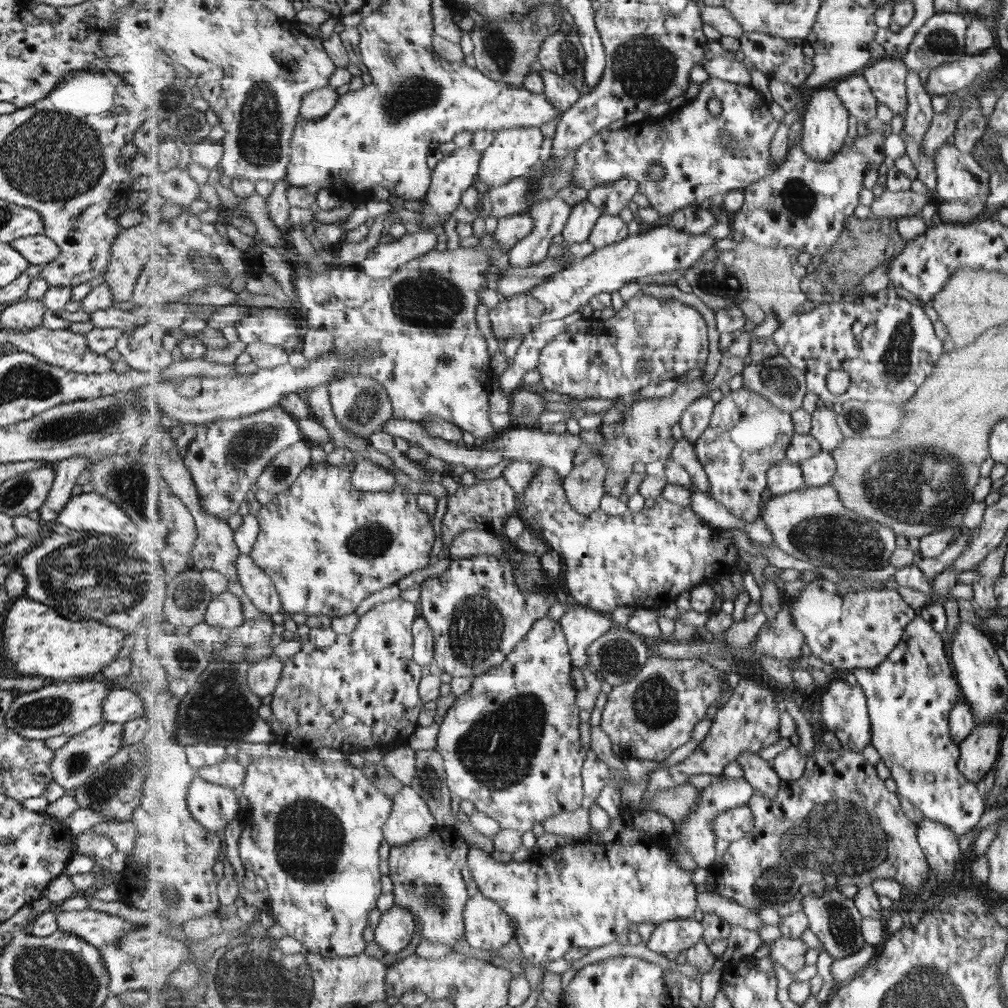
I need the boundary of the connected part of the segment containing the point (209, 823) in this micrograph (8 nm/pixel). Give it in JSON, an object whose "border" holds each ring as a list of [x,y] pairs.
{"border":[[[197,774],[188,792],[188,808],[192,816],[210,831],[222,832],[227,824],[241,819],[239,798],[229,787],[205,781]]]}

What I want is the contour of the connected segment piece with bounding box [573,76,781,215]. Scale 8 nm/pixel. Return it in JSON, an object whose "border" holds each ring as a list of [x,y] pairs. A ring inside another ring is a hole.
{"border":[[[710,76],[705,82],[700,85],[700,91],[698,95],[691,101],[686,102],[678,109],[669,111],[666,116],[661,120],[654,120],[652,118],[646,118],[640,122],[633,125],[624,125],[619,127],[618,130],[609,130],[609,128],[604,128],[600,133],[597,133],[591,140],[582,144],[577,151],[577,164],[574,166],[574,182],[573,184],[586,188],[589,192],[599,185],[605,185],[611,182],[617,182],[623,178],[632,178],[638,182],[638,192],[643,194],[650,206],[657,210],[660,215],[670,214],[678,210],[687,208],[687,206],[695,205],[702,206],[706,205],[708,199],[715,194],[722,194],[725,196],[729,194],[733,189],[746,189],[748,186],[751,186],[753,183],[760,181],[762,178],[769,176],[775,172],[775,169],[778,168],[771,158],[771,142],[773,142],[773,136],[775,132],[779,130],[781,123],[779,120],[775,120],[775,116],[771,114],[771,106],[769,106],[770,100],[765,98],[761,92],[759,92],[755,87],[746,87],[742,84],[737,84],[728,80],[723,80],[722,78]],[[659,163],[664,166],[666,170],[666,175],[663,180],[654,180],[650,176],[650,168],[655,164]]]}

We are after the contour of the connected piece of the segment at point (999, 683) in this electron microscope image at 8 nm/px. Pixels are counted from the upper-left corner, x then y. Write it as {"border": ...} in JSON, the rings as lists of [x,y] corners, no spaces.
{"border":[[[960,622],[956,635],[951,643],[951,663],[962,688],[962,699],[967,699],[977,717],[978,725],[1001,721],[1005,712],[1003,706],[1007,702],[1007,678],[1004,667],[999,664],[997,654],[993,650],[993,639],[971,622]]]}

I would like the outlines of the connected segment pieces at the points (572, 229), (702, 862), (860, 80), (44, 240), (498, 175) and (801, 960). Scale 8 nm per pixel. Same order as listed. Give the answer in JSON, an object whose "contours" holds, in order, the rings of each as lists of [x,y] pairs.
{"contours":[[[[585,200],[572,207],[572,213],[562,232],[564,245],[587,242],[601,216],[603,216],[601,209],[590,200]]],[[[744,777],[741,778],[717,778],[712,781],[709,786],[701,790],[700,800],[693,807],[693,811],[689,813],[687,819],[674,823],[676,829],[680,829],[681,837],[677,838],[679,844],[690,852],[691,858],[696,864],[705,869],[709,869],[715,860],[715,842],[717,842],[716,834],[713,830],[713,822],[719,818],[719,814],[748,805],[751,797],[756,792]]],[[[863,74],[853,75],[832,84],[839,98],[849,109],[851,115],[858,119],[857,136],[868,135],[866,122],[877,114],[877,97],[873,94],[872,86]]],[[[43,234],[16,238],[10,245],[25,258],[27,263],[40,268],[52,262],[59,252],[58,246]]],[[[539,127],[531,128],[507,128],[496,131],[496,140],[487,150],[482,152],[478,178],[487,186],[498,187],[515,178],[526,176],[533,166],[541,160],[541,144],[543,144],[543,132]]],[[[780,936],[772,944],[768,944],[773,958],[780,966],[789,973],[799,972],[805,965],[805,952],[809,950],[807,942],[799,938]]]]}

